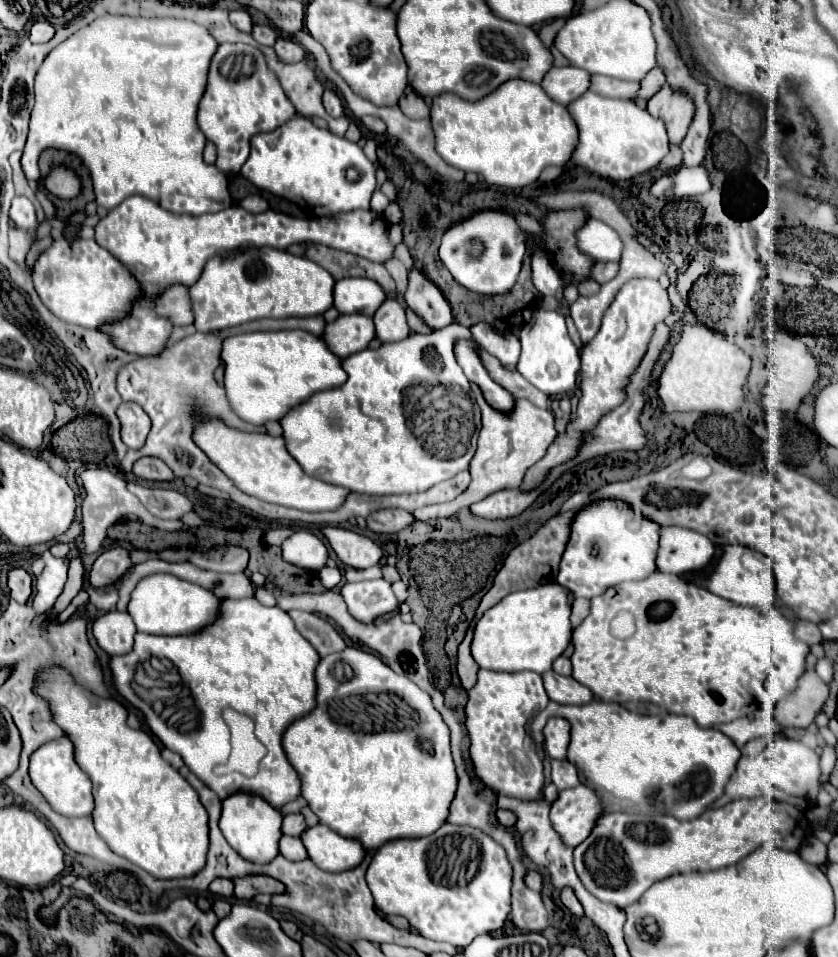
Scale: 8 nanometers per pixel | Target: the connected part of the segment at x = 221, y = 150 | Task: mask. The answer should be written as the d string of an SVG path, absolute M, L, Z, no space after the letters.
M219 44L211 60L207 90L199 102L197 122L205 138L217 148L215 166L221 172L239 174L249 156L249 140L255 134L279 128L295 114L293 104L281 84L277 84L277 76L273 76L257 48L247 44Z

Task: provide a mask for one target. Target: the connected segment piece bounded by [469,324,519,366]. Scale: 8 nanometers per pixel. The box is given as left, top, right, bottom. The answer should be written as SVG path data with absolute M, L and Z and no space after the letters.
M473 324L473 328L469 328L473 334L473 340L485 348L489 354L493 354L495 358L501 360L501 364L509 364L515 366L519 360L519 338L509 332L497 332L493 326L489 324Z

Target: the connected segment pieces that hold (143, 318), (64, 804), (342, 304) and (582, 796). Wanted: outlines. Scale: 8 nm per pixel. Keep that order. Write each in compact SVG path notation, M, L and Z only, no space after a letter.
M149 300L137 304L125 320L103 326L101 330L109 334L119 348L143 356L159 354L171 334L169 322L153 312L153 304Z
M67 736L51 740L43 744L37 752L33 752L29 774L35 788L45 796L45 800L51 804L55 812L61 812L65 816L91 816L95 808L95 800L91 794L93 786L91 786L89 776L85 776L85 772L79 768L75 760L73 742Z
M345 278L335 284L333 290L335 308L341 314L365 314L373 316L377 308L387 300L385 290L369 278Z
M587 784L561 790L551 806L553 828L571 848L579 846L589 836L603 814L605 810L599 796L595 796Z

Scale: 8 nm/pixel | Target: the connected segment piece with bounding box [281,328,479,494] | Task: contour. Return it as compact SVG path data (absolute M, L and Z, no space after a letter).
M439 328L431 334L411 334L405 340L345 358L343 368L349 378L341 388L317 392L281 420L289 454L309 476L359 494L425 492L427 488L457 476L457 472L469 470L479 430L473 428L473 432L465 436L459 458L441 460L427 454L423 444L409 432L401 408L403 390L413 382L429 382L433 386L445 384L447 388L471 392L469 380L455 360L455 336L459 336L457 330Z

